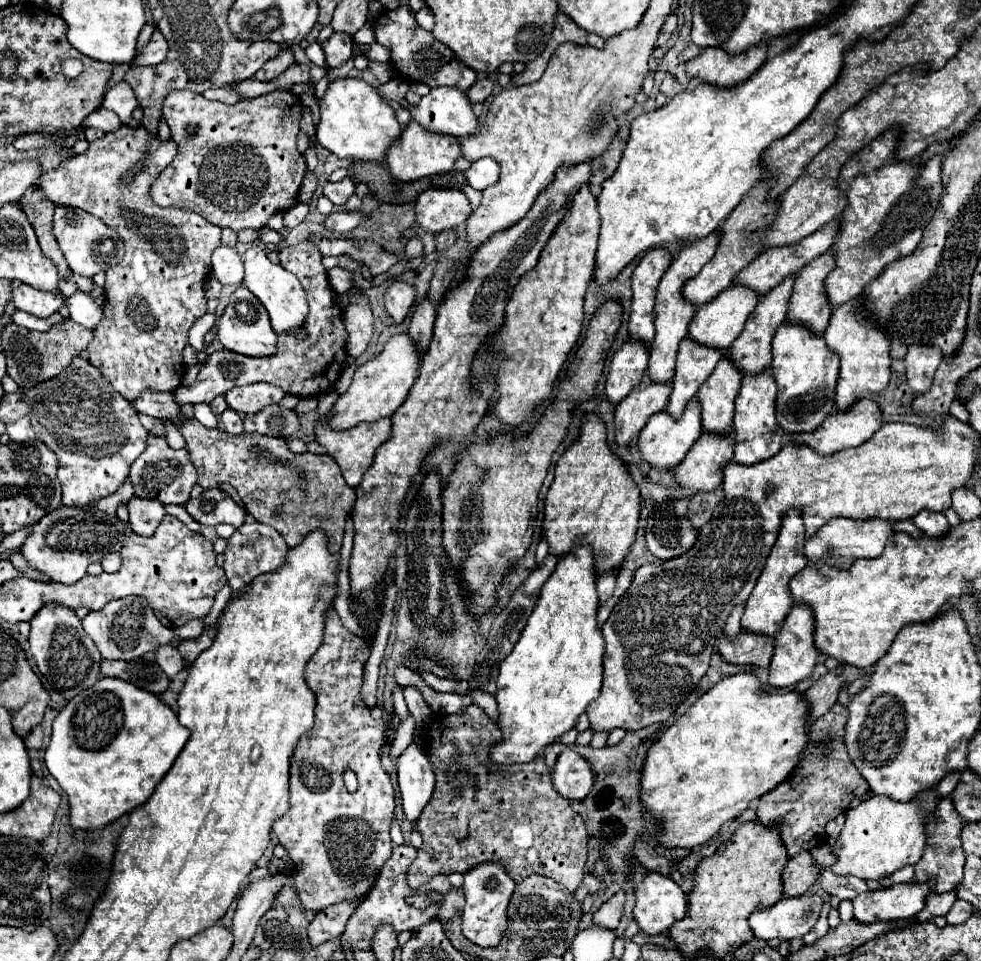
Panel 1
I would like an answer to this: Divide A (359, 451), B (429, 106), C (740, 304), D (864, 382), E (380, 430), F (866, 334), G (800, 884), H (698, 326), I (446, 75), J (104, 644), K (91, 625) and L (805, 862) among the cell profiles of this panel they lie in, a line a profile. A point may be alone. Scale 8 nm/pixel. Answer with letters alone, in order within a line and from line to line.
A E
B
C H
D F
G L
I
J K

